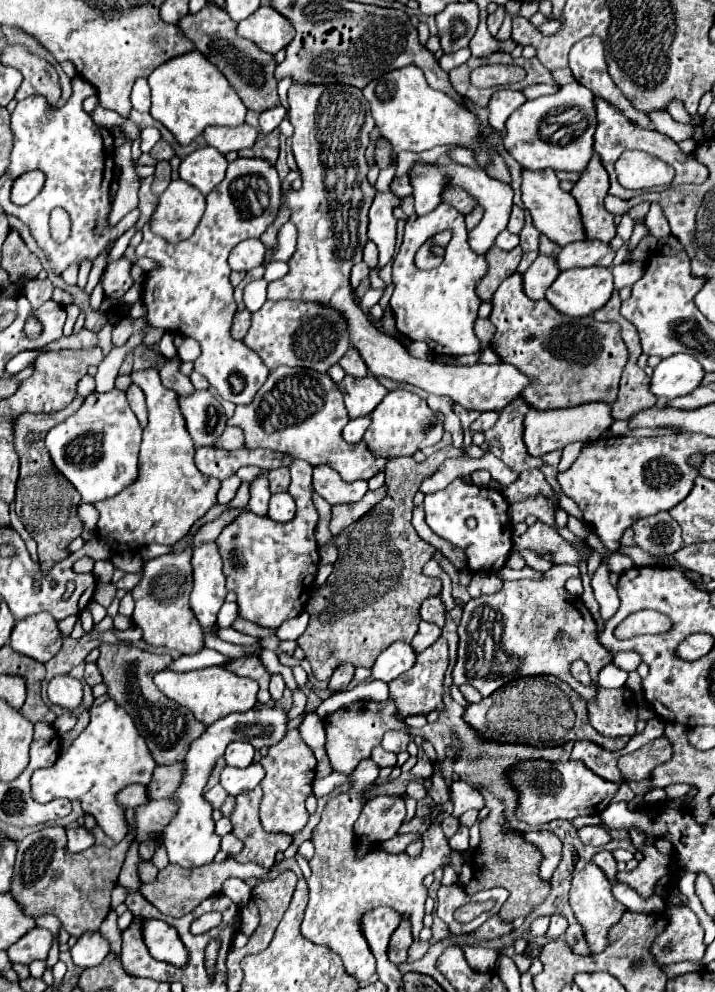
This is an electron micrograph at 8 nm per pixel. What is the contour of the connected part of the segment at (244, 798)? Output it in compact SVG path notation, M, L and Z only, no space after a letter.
M259 786L255 790L239 794L229 820L233 822L233 834L245 844L237 860L255 862L265 868L271 868L275 864L275 854L285 852L293 842L293 836L265 832L259 820L259 802L261 802Z

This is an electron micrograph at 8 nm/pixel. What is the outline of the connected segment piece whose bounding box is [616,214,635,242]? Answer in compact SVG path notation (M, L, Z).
M623 214L623 220L621 220L621 224L616 228L616 234L619 234L625 242L631 238L631 232L633 232L633 226L635 226L635 222L627 216L627 214Z

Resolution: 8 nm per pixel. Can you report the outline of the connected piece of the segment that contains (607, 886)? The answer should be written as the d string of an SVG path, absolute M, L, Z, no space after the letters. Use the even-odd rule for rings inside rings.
M589 862L581 872L577 872L571 880L571 896L569 896L569 904L579 920L579 924L583 926L587 944L591 948L593 954L599 954L607 948L607 934L611 930L611 926L615 926L619 922L619 918L625 914L625 906L621 902L617 902L611 894L611 882L607 880L607 876L603 874L603 870L599 870L599 866L595 866L593 862Z

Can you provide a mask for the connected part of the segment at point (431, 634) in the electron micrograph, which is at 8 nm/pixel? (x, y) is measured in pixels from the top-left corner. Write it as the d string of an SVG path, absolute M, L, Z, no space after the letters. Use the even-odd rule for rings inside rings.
M421 620L421 622L419 622L419 630L417 630L415 638L411 640L411 648L419 654L419 652L423 652L427 646L431 646L439 636L441 636L441 628L439 628L439 626Z

